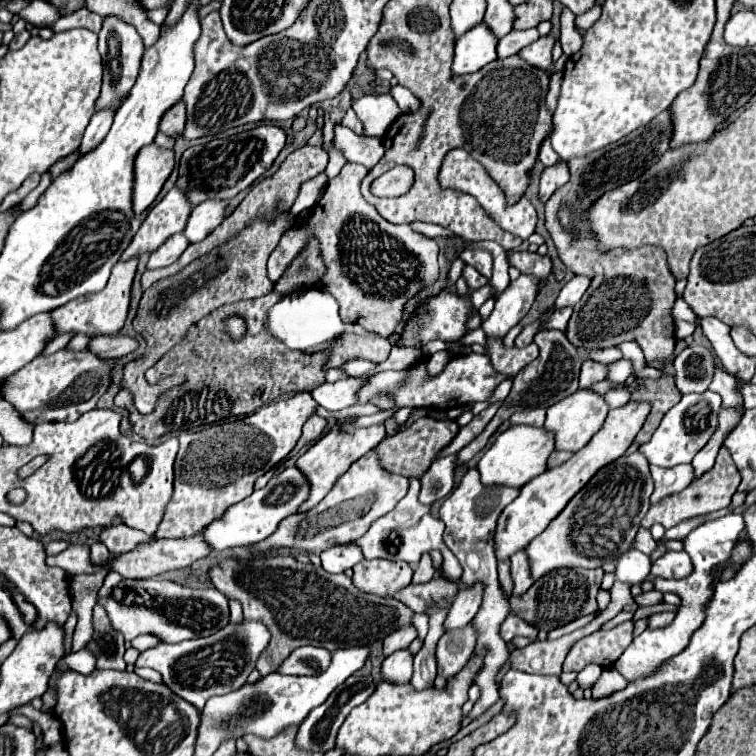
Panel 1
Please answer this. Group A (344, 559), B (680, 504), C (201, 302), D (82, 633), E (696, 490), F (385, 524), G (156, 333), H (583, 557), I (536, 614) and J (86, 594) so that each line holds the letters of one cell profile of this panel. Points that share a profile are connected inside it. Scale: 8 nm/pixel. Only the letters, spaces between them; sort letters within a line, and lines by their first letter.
A
B E
C G
D J
F
H
I

